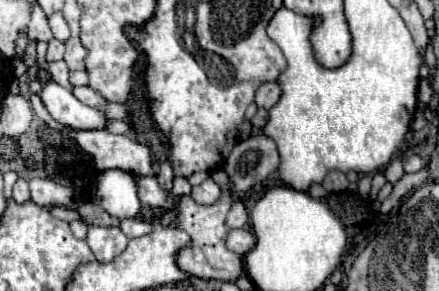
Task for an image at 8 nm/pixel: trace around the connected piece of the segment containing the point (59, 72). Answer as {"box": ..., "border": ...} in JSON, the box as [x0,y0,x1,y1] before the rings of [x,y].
{"box":[48,60,72,88],"border":[[[58,60],[58,62],[50,62],[50,64],[48,64],[48,72],[50,72],[52,80],[58,82],[60,86],[64,86],[64,88],[72,88],[72,84],[68,82],[68,66],[66,66],[62,60]]]}

